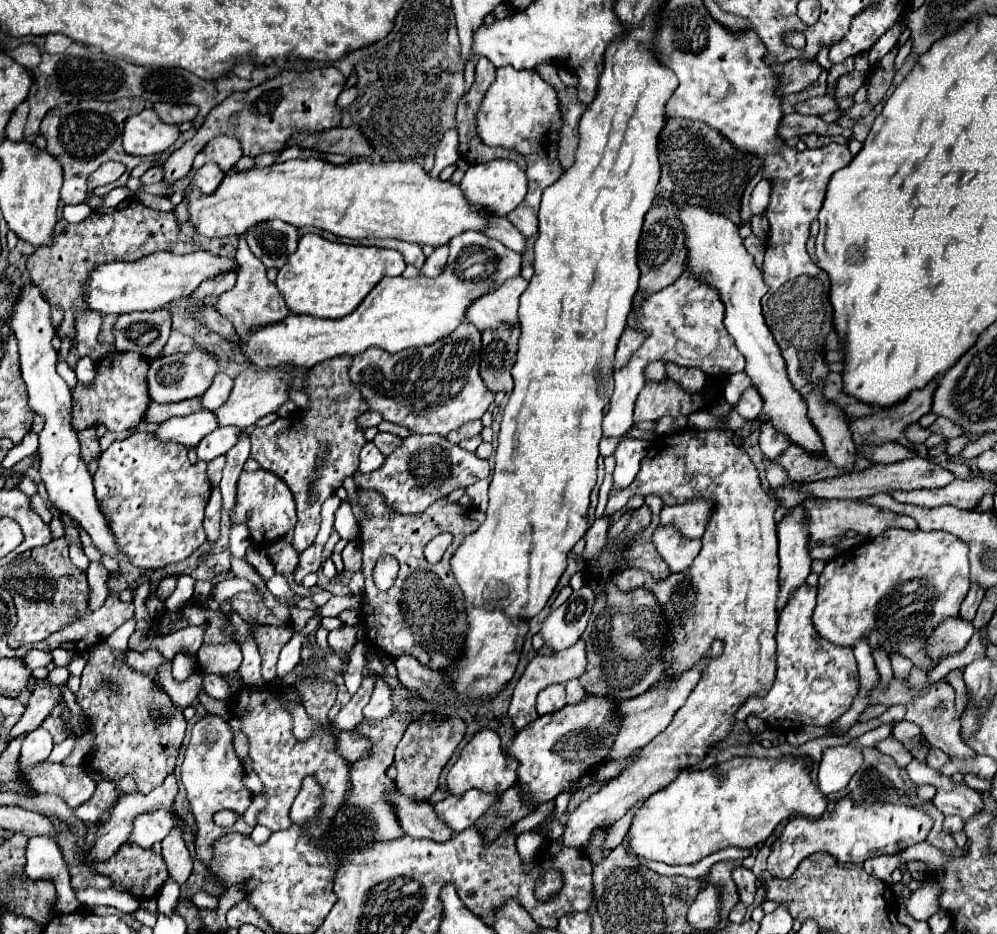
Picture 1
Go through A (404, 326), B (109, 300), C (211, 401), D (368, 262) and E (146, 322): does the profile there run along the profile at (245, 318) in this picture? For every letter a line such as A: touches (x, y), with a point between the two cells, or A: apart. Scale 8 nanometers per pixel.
A: touches (263, 325)
B: touches (237, 263)
C: apart
D: touches (282, 297)
E: apart

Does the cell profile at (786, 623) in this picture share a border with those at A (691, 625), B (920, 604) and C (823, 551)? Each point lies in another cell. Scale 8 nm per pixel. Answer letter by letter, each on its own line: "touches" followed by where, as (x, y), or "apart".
A: touches (775, 671)
B: touches (817, 631)
C: apart

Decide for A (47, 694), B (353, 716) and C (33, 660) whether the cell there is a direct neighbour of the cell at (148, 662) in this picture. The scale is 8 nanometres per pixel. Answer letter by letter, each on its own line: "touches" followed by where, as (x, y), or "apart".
A: apart
B: apart
C: apart

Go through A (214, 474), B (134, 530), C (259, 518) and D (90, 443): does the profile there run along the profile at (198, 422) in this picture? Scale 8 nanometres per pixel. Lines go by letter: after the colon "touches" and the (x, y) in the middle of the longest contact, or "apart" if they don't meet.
A: apart
B: touches (170, 441)
C: apart
D: apart

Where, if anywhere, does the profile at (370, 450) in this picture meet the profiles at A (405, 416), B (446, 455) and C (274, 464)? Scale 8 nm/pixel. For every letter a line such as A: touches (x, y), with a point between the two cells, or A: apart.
A: apart
B: touches (373, 470)
C: touches (358, 457)

